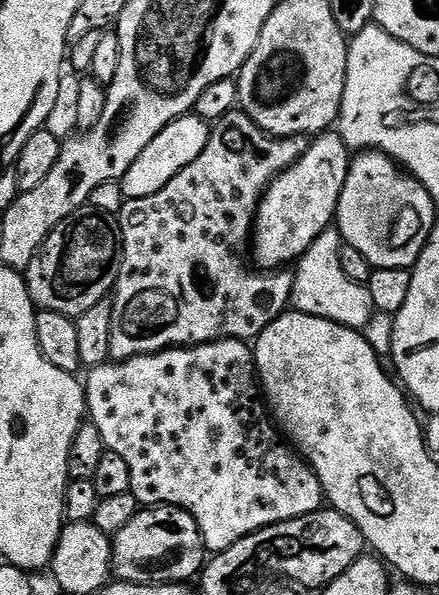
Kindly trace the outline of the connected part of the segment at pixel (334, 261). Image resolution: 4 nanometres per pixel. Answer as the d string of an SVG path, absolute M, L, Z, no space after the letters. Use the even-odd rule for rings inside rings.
M337 227L324 229L308 246L308 250L298 259L293 269L293 290L290 295L295 311L336 322L340 326L362 330L374 315L372 294L365 284L357 284L348 279L340 266L340 248L344 241Z

